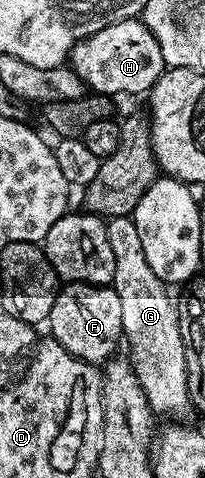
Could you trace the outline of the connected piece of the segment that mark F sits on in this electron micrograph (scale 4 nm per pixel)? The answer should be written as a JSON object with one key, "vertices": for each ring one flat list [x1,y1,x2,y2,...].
{"vertices":[[73,281,60,288,59,294,55,296,55,302,46,324,51,325,50,336,57,343,61,343,61,347,65,347,65,351,69,351,77,359,98,366,100,363,106,362,116,352,115,344,123,337,121,299,111,285,86,285,80,281]]}

